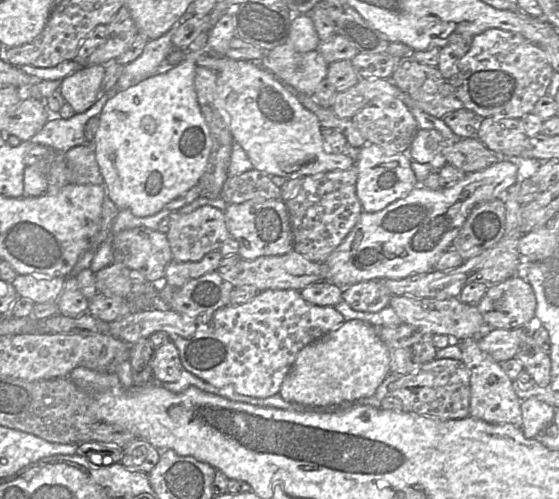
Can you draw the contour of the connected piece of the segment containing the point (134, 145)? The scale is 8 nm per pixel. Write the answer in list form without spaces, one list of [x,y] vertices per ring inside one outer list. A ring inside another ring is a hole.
[[[190,51],[186,59],[177,65],[162,68],[136,85],[118,91],[100,112],[93,150],[104,179],[106,194],[119,209],[128,209],[137,217],[153,215],[198,185],[208,162],[211,137],[194,87],[196,68],[196,54]]]

